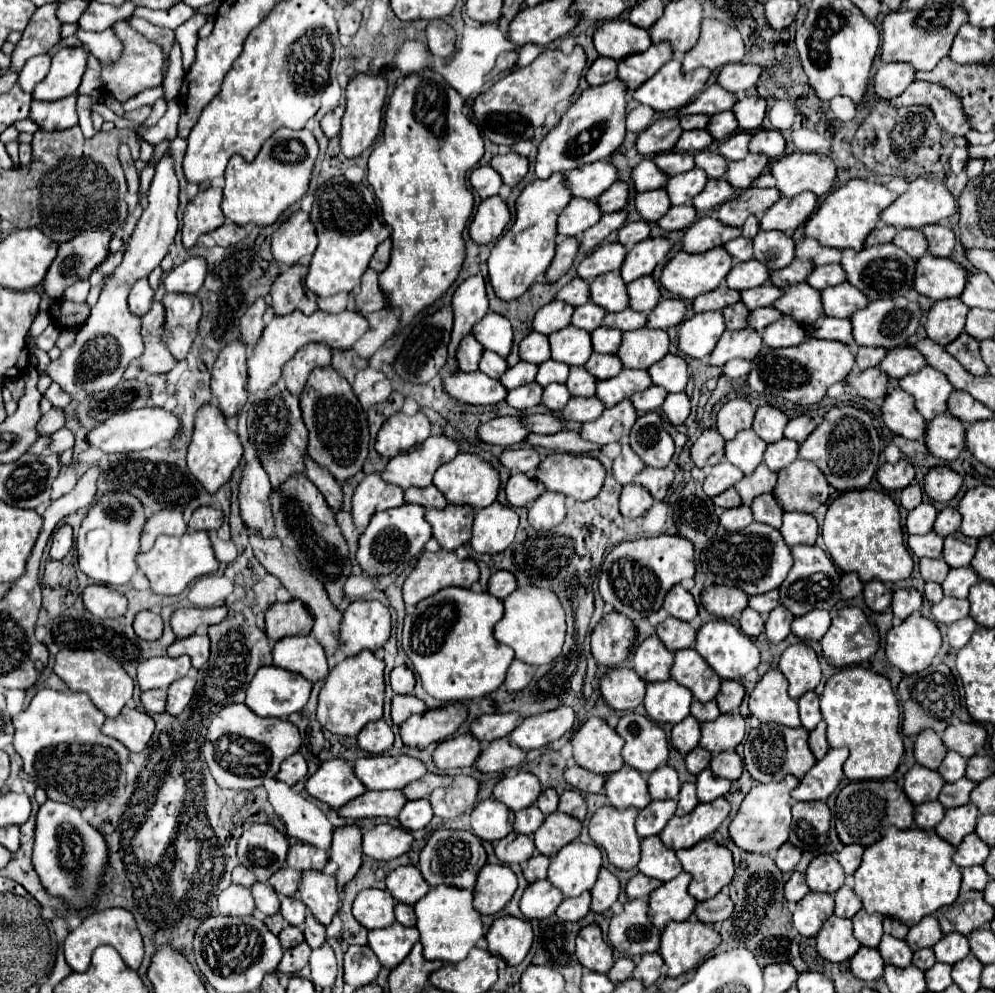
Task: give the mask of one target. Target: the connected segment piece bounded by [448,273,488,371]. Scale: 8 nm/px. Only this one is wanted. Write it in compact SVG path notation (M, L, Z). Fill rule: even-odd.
M478 273L474 277L468 277L454 293L452 297L452 307L454 307L454 331L452 331L452 341L448 345L448 355L450 363L448 369L456 369L456 349L458 343L462 341L464 335L472 331L472 325L482 319L488 313L488 295L486 295L486 281Z

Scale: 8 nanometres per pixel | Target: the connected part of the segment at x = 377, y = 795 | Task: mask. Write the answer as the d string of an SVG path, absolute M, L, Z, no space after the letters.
M366 791L338 809L340 817L366 819L366 817L396 817L404 807L406 797L402 791Z

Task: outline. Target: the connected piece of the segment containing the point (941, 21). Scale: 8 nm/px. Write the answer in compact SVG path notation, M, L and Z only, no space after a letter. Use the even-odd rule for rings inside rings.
M926 3L922 9L898 9L882 19L882 55L884 63L908 63L916 71L930 71L942 57L948 55L958 29L968 23L962 5L956 3Z

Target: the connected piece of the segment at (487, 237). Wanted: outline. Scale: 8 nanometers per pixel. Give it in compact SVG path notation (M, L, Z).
M500 195L488 197L480 203L480 207L470 223L470 237L478 245L496 241L502 235L508 221L510 221L510 211L508 211L508 205L504 203L504 199Z

